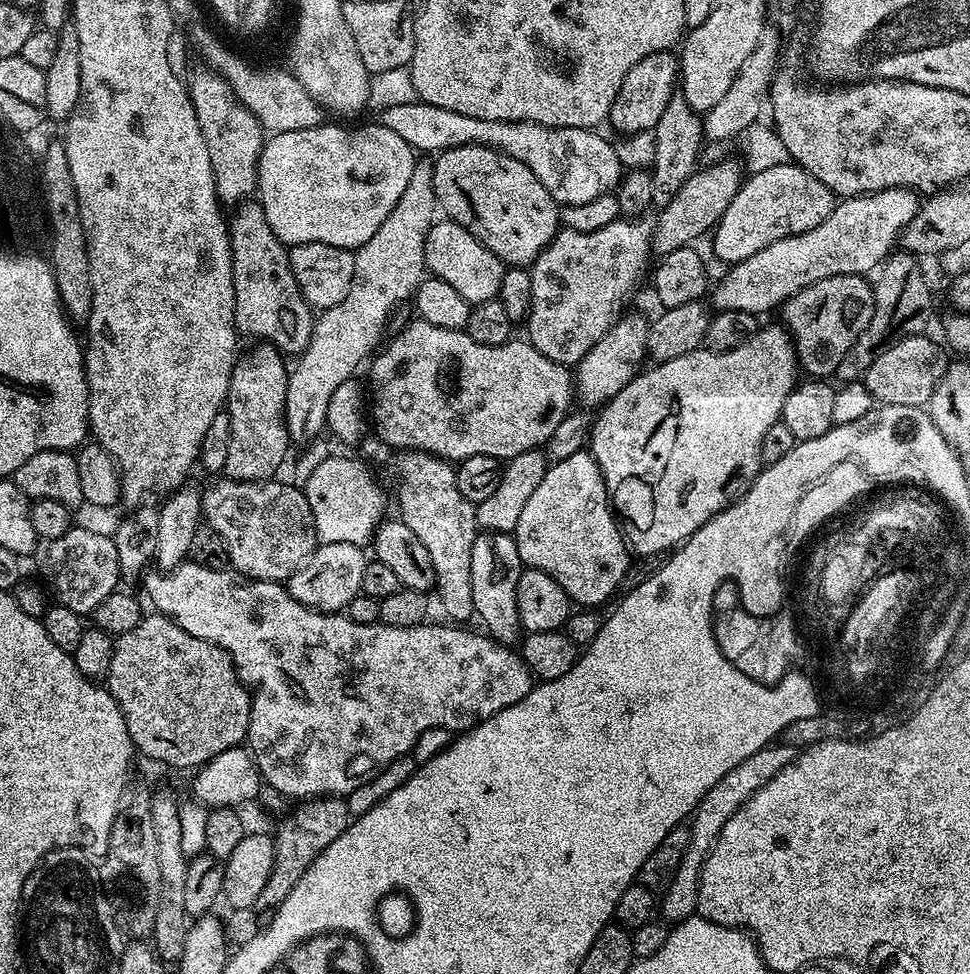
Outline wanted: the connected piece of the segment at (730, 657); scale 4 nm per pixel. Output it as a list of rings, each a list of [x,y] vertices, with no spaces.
[[[721,580],[711,599],[711,612],[713,632],[721,654],[736,670],[746,674],[751,680],[759,684],[763,680],[776,680],[792,654],[796,656],[794,632],[788,616],[778,616],[776,620],[761,622],[760,617],[746,613],[740,605],[740,592],[731,580]]]

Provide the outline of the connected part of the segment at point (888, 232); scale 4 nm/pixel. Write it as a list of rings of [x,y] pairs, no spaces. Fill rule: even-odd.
[[[891,188],[868,192],[865,196],[846,196],[826,222],[814,230],[781,240],[767,241],[757,252],[737,259],[727,269],[724,280],[715,281],[711,289],[711,307],[726,310],[746,310],[763,314],[771,308],[779,309],[798,290],[806,290],[814,282],[831,276],[864,276],[875,273],[897,247],[903,232],[914,214],[918,214],[922,200],[913,189]]]

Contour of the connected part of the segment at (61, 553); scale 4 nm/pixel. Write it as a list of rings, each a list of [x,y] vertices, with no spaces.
[[[73,526],[58,538],[40,540],[34,553],[35,560],[39,579],[53,597],[56,595],[55,603],[81,614],[92,614],[122,584],[115,539],[109,533],[107,536],[92,528]]]

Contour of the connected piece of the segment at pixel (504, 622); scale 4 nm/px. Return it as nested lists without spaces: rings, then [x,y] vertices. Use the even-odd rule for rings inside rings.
[[[485,532],[476,537],[474,550],[471,551],[471,597],[474,600],[475,615],[481,618],[486,626],[485,631],[500,644],[513,645],[522,634],[517,612],[517,586],[524,565],[518,554],[515,537],[507,533]]]

